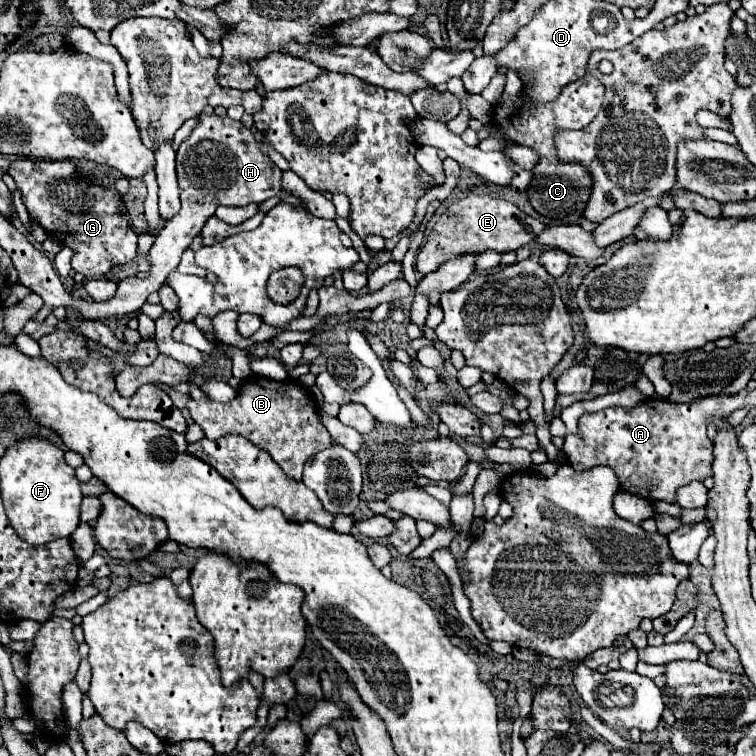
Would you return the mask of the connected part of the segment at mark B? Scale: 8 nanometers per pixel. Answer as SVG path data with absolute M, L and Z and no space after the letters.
M259 375L243 379L237 399L231 403L199 403L193 399L187 403L193 421L205 431L207 439L237 433L249 439L253 445L259 445L259 449L267 451L271 459L295 481L301 481L305 461L331 445L331 435L321 425L315 405L317 403L313 401L311 393L299 381L287 379L279 383Z

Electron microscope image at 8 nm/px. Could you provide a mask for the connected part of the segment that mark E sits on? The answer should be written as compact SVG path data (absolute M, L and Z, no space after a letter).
M469 195L457 203L453 203L443 215L437 217L435 225L425 237L425 243L419 249L417 255L417 271L423 275L437 271L441 263L445 263L451 255L459 253L483 253L487 249L495 251L509 251L509 249L519 249L527 243L531 243L547 225L541 223L539 219L523 213L517 205L489 197L489 195Z

